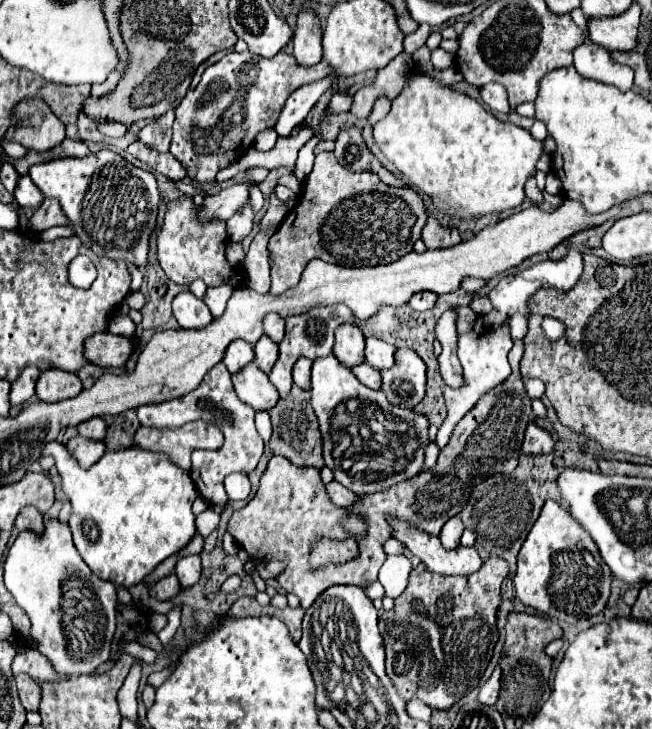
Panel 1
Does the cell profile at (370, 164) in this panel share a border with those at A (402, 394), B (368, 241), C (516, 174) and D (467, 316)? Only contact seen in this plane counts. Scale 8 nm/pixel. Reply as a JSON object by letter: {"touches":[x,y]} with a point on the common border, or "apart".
{"A":"apart","B":{"touches":[364,171]},"C":{"touches":[401,177]},"D":"apart"}

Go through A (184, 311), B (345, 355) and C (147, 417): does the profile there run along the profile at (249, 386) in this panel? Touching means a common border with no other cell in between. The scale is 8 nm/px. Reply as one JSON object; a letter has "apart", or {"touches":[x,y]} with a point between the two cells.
{"A":"apart","B":"apart","C":{"touches":[237,395]}}

